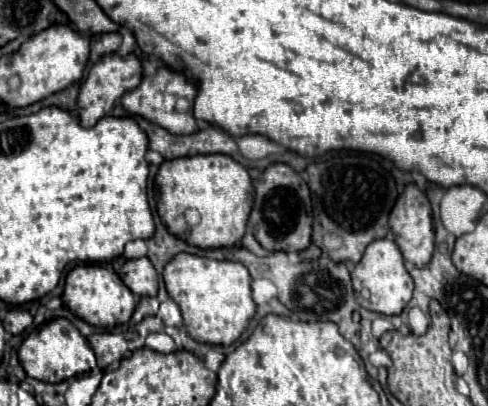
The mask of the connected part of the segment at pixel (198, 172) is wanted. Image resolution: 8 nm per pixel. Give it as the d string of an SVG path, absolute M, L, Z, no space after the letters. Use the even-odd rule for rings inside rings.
M206 154L166 160L156 174L156 184L160 190L160 200L156 204L158 216L168 232L186 244L202 250L230 248L244 236L252 208L252 180L246 168L230 156ZM190 208L200 212L200 222L196 226L188 226L184 220L184 212Z

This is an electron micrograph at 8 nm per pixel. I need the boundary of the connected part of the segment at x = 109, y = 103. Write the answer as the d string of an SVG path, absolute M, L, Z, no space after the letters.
M134 54L128 56L104 56L100 62L96 62L86 80L80 86L80 94L78 94L78 118L82 122L82 126L90 128L94 126L102 116L108 116L116 104L116 100L120 100L120 96L128 90L134 90L142 80L142 68L140 68L140 60Z

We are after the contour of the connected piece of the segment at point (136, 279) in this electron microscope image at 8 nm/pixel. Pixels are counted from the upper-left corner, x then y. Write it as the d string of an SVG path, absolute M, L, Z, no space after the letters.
M148 258L126 260L118 276L136 296L156 296L158 292L158 274Z

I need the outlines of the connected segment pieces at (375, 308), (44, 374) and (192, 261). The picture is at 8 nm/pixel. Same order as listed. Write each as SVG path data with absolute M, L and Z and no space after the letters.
M392 238L376 240L366 248L362 260L356 264L352 272L352 284L354 284L356 302L360 306L378 314L386 314L386 316L400 314L404 306L410 302L412 288L414 288L414 282L404 268L404 258Z
M56 318L48 324L44 324L38 332L32 332L18 348L18 358L22 368L30 378L42 380L42 382L64 382L74 376L86 374L96 366L96 356L92 348L88 346L86 338L78 332L78 328L66 320L66 318Z
M180 252L164 268L164 284L170 298L180 306L186 332L204 344L230 346L248 328L256 304L250 290L250 272L240 262L212 260Z

